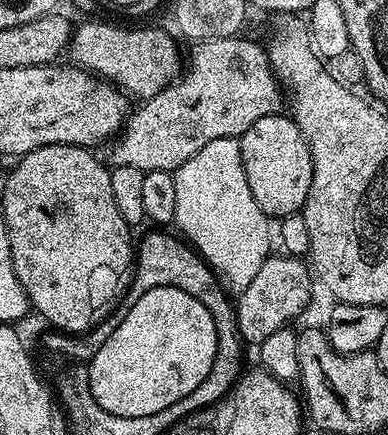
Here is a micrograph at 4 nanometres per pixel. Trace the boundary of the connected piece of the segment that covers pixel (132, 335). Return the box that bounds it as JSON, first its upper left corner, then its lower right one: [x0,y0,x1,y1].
[89,286,217,416]

